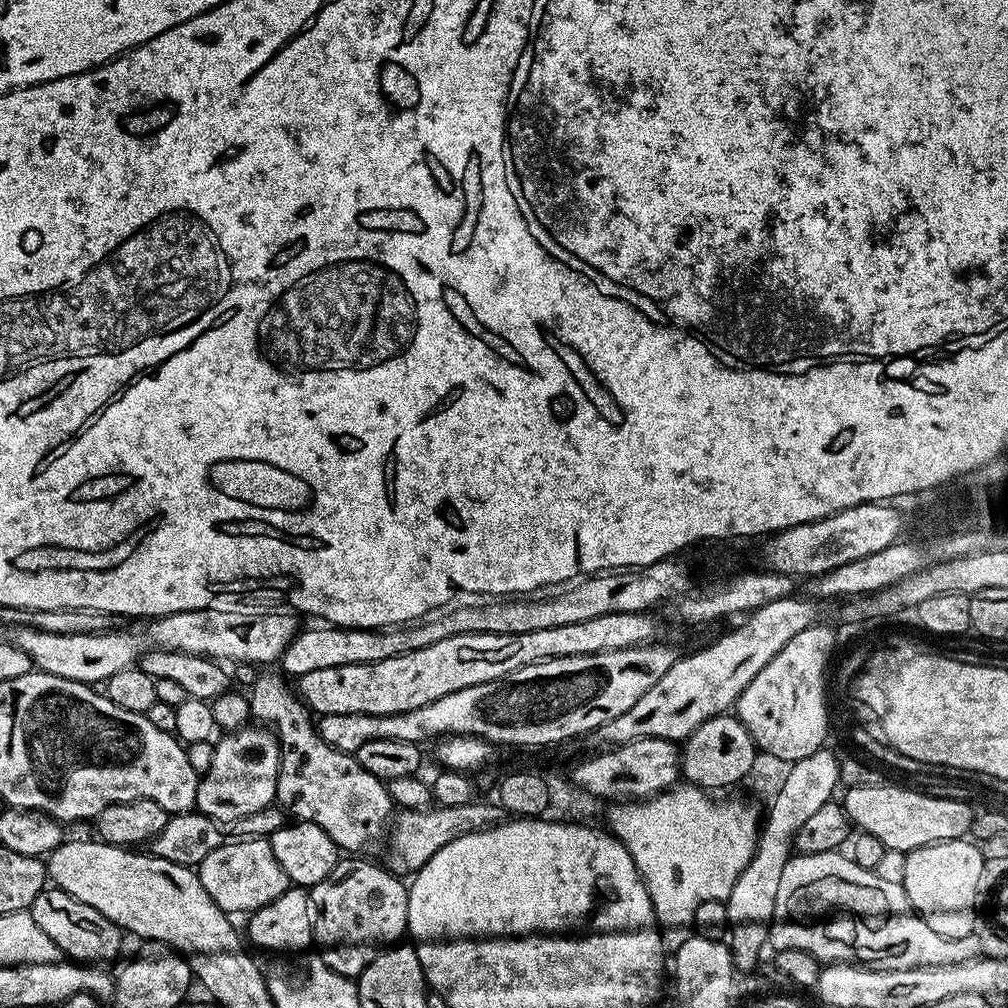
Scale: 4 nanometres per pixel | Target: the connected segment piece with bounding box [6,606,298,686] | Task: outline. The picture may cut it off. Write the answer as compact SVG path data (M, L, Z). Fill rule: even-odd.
M209 606L158 616L149 619L145 628L136 628L133 632L109 630L50 634L46 630L16 626L9 631L12 633L7 633L6 639L25 654L30 654L33 669L96 686L118 674L118 670L133 667L145 652L153 648L208 656L217 662L232 660L236 664L275 665L298 631L295 620L297 617L288 610L235 612L232 608L220 607L224 606Z

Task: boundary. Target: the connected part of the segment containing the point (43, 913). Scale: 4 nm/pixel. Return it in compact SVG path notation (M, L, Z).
M45 886L34 898L30 909L34 922L53 940L65 956L84 966L104 966L107 960L112 960L120 952L121 929L117 928L110 918L98 914L94 906L86 906L86 902L78 902L61 888Z

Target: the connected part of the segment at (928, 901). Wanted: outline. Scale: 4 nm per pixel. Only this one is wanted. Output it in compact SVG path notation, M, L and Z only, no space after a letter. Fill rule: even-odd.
M971 839L924 844L906 855L904 893L908 895L909 905L924 919L926 926L930 926L930 930L946 938L966 938L973 935L975 929L972 927L976 924L976 895L980 892L980 879L984 876L984 867L986 867L986 861L983 851Z

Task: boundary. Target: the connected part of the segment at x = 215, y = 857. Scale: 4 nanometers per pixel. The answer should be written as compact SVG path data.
M263 836L232 838L219 844L206 854L206 858L202 858L198 875L202 886L206 886L206 894L210 894L210 898L214 898L214 902L218 902L218 906L229 914L257 912L290 887L286 870L282 870L278 858L274 858L271 839Z

